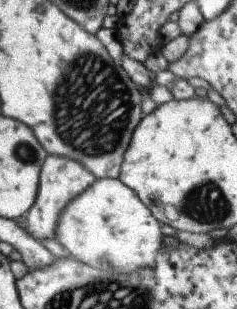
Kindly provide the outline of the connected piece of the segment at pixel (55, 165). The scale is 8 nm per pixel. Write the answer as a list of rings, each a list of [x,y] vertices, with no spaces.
[[[46,155],[46,159],[42,161],[40,167],[40,183],[38,183],[38,191],[34,199],[34,203],[24,218],[25,231],[32,239],[40,244],[42,239],[51,239],[56,241],[56,225],[58,225],[58,217],[62,217],[62,211],[66,211],[66,205],[70,205],[70,201],[74,201],[74,197],[78,197],[82,191],[86,191],[86,187],[90,187],[94,183],[95,178],[78,163],[66,159],[66,157],[54,157],[54,155]]]

